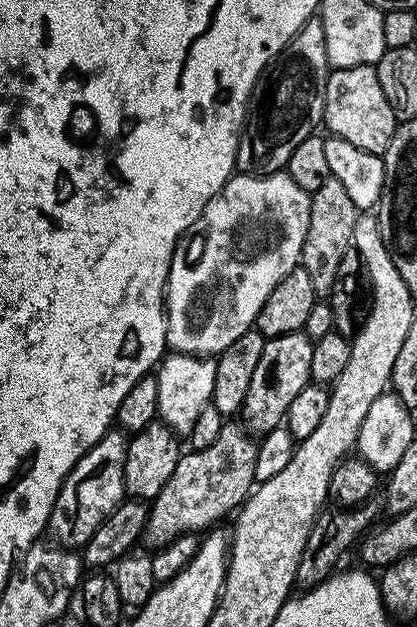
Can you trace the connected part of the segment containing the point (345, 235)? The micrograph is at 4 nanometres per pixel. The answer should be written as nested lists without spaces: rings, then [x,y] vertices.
[[[332,177],[311,195],[311,220],[303,240],[299,264],[307,276],[311,276],[311,285],[315,287],[318,296],[332,295],[335,276],[339,272],[339,260],[343,260],[343,252],[350,250],[353,244],[358,213],[357,206],[351,204],[351,196],[347,196],[343,184]]]

